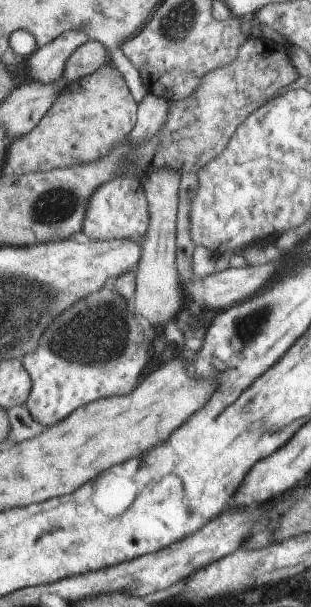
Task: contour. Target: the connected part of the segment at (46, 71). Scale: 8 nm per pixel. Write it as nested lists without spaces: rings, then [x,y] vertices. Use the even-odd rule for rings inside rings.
[[[68,31],[62,33],[54,43],[46,45],[44,49],[38,49],[28,59],[28,75],[30,79],[38,83],[54,83],[58,81],[68,67],[70,57],[86,43],[90,43],[92,37],[86,31]]]

